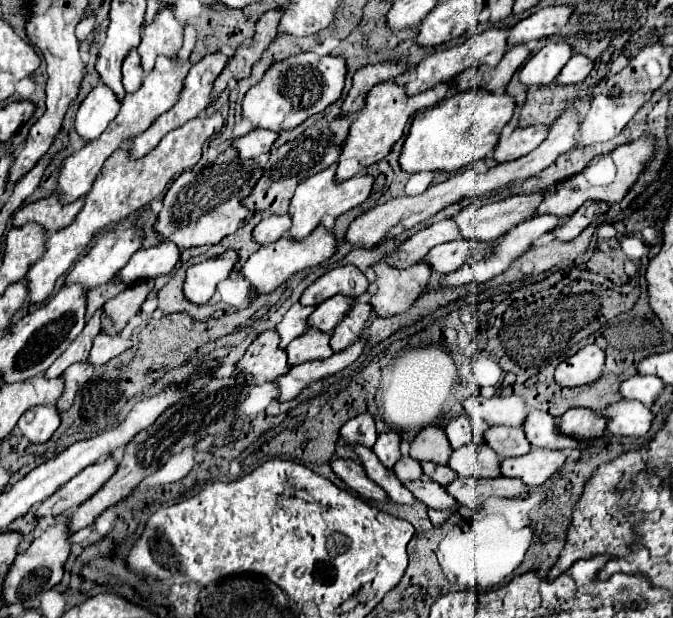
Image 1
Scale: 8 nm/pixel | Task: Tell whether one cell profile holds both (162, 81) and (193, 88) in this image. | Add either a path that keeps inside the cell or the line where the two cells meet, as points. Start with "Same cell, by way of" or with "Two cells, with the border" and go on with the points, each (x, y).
Two cells, with the border (168, 111), (170, 108), (173, 108), (173, 105), (176, 105), (181, 89), (183, 89), (184, 80), (188, 77), (188, 72), (193, 65)

